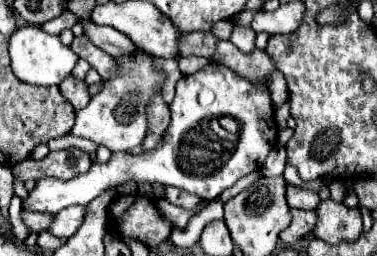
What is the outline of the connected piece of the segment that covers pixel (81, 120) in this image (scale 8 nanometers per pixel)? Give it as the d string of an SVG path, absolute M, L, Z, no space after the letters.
M139 50L139 56L129 56L127 60L115 60L119 72L111 80L103 80L103 88L91 98L91 102L77 112L73 136L93 140L99 146L109 148L111 152L127 152L135 146L141 146L147 136L147 114L145 108L151 102L155 92L161 92L163 76L153 70L151 54Z

